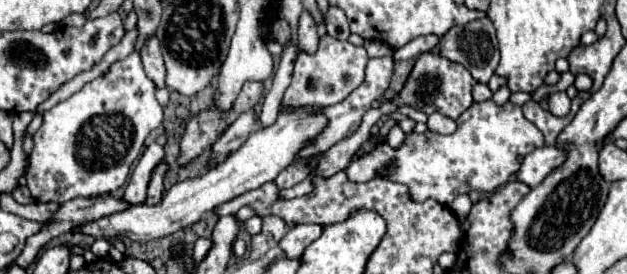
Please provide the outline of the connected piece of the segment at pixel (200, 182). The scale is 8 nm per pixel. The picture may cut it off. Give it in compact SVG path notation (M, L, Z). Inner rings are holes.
M305 106L305 108L297 108L297 112L279 114L277 122L273 126L253 132L247 138L247 142L235 154L231 154L227 160L219 162L219 166L215 166L213 170L209 170L207 174L203 174L199 178L189 178L189 180L183 180L183 182L177 182L175 186L171 186L169 192L163 196L161 204L131 206L123 212L111 214L97 222L89 222L89 224L81 226L79 230L85 234L91 234L91 236L97 236L97 238L107 238L107 240L121 234L121 236L127 236L137 242L149 242L149 240L173 234L177 230L183 230L187 226L193 226L195 222L199 222L203 218L203 214L215 210L217 206L221 206L227 200L233 200L235 196L241 196L249 190L263 186L265 182L273 182L275 176L283 168L293 164L295 154L305 144L313 142L313 138L327 124L327 118L321 114L315 114L315 108L317 106Z

